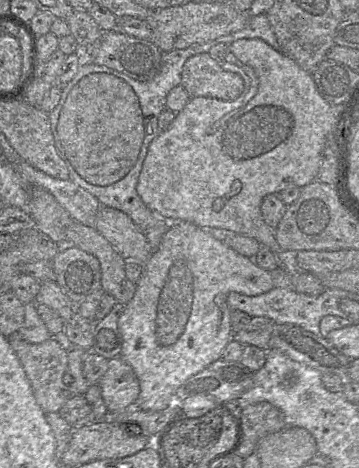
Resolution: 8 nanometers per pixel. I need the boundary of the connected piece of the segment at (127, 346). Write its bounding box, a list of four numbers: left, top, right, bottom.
[118,221,293,411]

